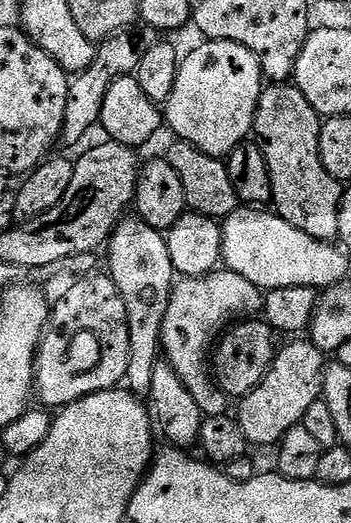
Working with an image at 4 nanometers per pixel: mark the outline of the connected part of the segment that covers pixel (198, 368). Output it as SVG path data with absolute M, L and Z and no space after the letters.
M217 271L209 273L207 277L190 277L181 280L173 288L166 319L162 323L162 353L172 365L172 370L180 376L182 383L186 383L186 391L194 395L194 403L198 403L204 417L225 416L229 412L230 404L228 394L223 393L216 384L209 365L209 350L217 344L218 338L233 322L237 319L251 318L259 314L263 307L262 290L250 283L250 279L242 279L242 275L237 273Z

